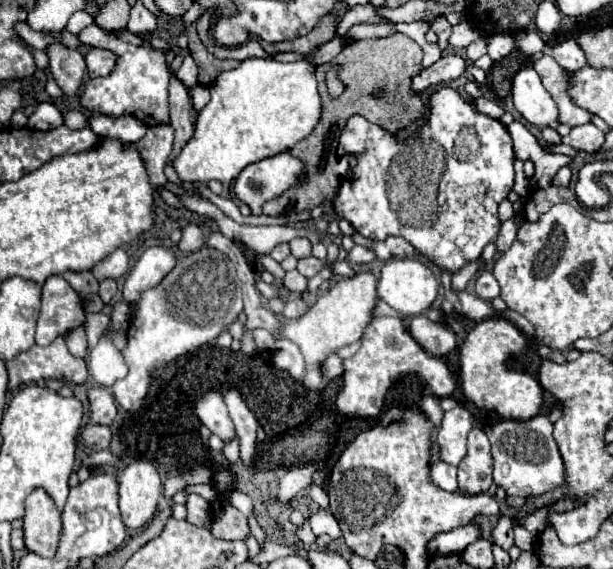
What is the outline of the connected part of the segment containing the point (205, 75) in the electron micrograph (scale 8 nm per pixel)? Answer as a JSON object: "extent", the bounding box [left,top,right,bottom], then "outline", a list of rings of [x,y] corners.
{"extent":[188,23,232,85],"outline":[[[196,23],[188,27],[188,49],[190,55],[194,57],[196,65],[198,65],[198,81],[202,85],[212,85],[214,79],[224,71],[224,69],[232,69],[232,61],[222,61],[216,59],[206,45],[200,41],[198,31],[196,31]]]}

